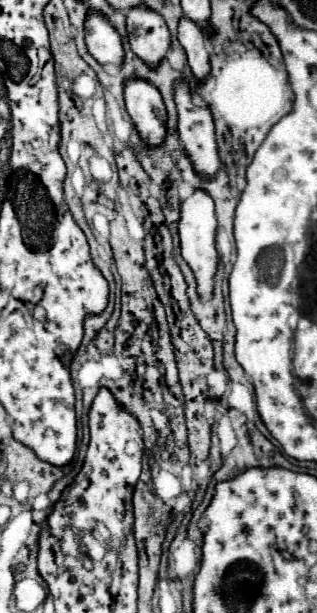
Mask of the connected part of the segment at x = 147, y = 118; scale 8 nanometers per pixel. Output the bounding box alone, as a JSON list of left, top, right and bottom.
[124,80,166,146]

